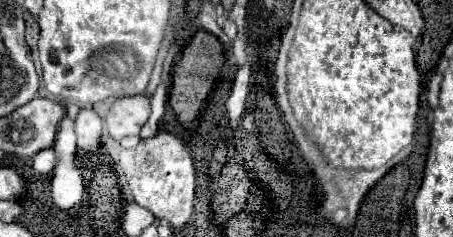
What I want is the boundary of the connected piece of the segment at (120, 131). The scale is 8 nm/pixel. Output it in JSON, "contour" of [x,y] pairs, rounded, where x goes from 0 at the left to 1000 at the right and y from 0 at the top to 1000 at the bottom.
{"contour":[[[280,405],[249,430],[236,481],[236,540],[254,591],[307,565],[333,481],[333,422],[325,405]]]}

